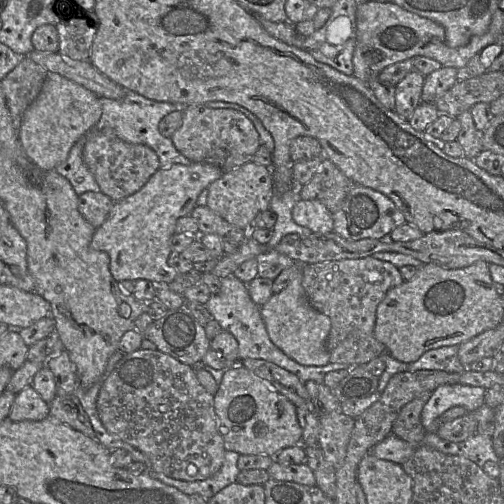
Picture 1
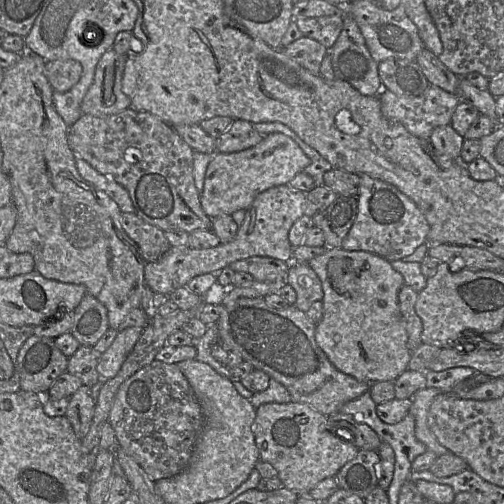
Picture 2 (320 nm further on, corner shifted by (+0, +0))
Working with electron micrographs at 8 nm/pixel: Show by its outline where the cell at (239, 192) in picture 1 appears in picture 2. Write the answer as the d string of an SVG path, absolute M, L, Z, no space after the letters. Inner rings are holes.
M290 185L273 187L260 193L245 210L245 219L239 225L232 242L206 249L194 249L190 246L170 247L157 261L145 264L146 286L154 293L168 296L173 291L185 287L194 277L207 273L217 274L238 260L260 256L293 262L293 246L288 235L292 225L305 214L306 195L307 193Z

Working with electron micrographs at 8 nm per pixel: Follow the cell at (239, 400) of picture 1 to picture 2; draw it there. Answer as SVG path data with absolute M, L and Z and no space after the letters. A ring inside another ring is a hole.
M297 402L267 403L256 409L256 418L252 426L260 460L269 462L277 471L284 487L299 493L309 493L319 482L328 477L335 477L339 470L354 459L359 451L355 446L348 445L331 433L330 422L313 407Z

